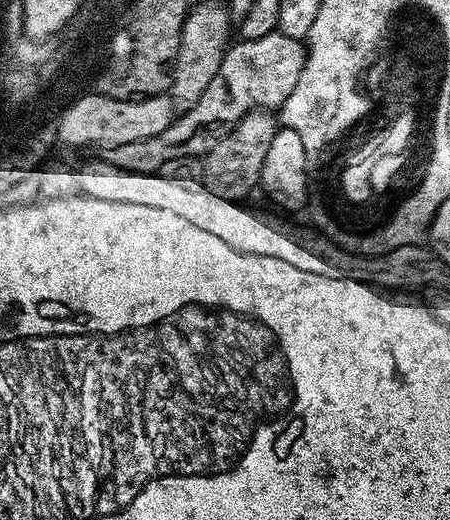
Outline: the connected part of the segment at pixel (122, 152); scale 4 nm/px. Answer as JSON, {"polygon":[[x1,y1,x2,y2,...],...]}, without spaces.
{"polygon":[[275,32,260,36,260,40,238,40,227,49,220,64,220,72,212,76,212,84,196,100,190,110,183,110,164,132,151,138,136,140,132,144,120,144,105,151,105,161,128,172,159,173,168,160,201,159,221,138,228,136,232,128,250,110,259,108,277,111,292,96,300,72,304,72,307,47,299,39]]}

